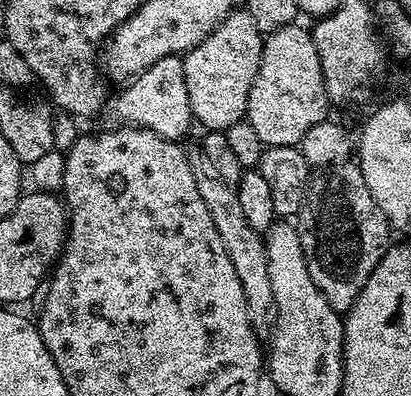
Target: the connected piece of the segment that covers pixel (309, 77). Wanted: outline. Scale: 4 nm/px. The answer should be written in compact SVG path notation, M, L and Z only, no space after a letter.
M291 24L265 35L260 68L248 92L245 121L256 128L263 147L297 146L312 124L327 121L326 85L316 52L313 33L299 24Z

